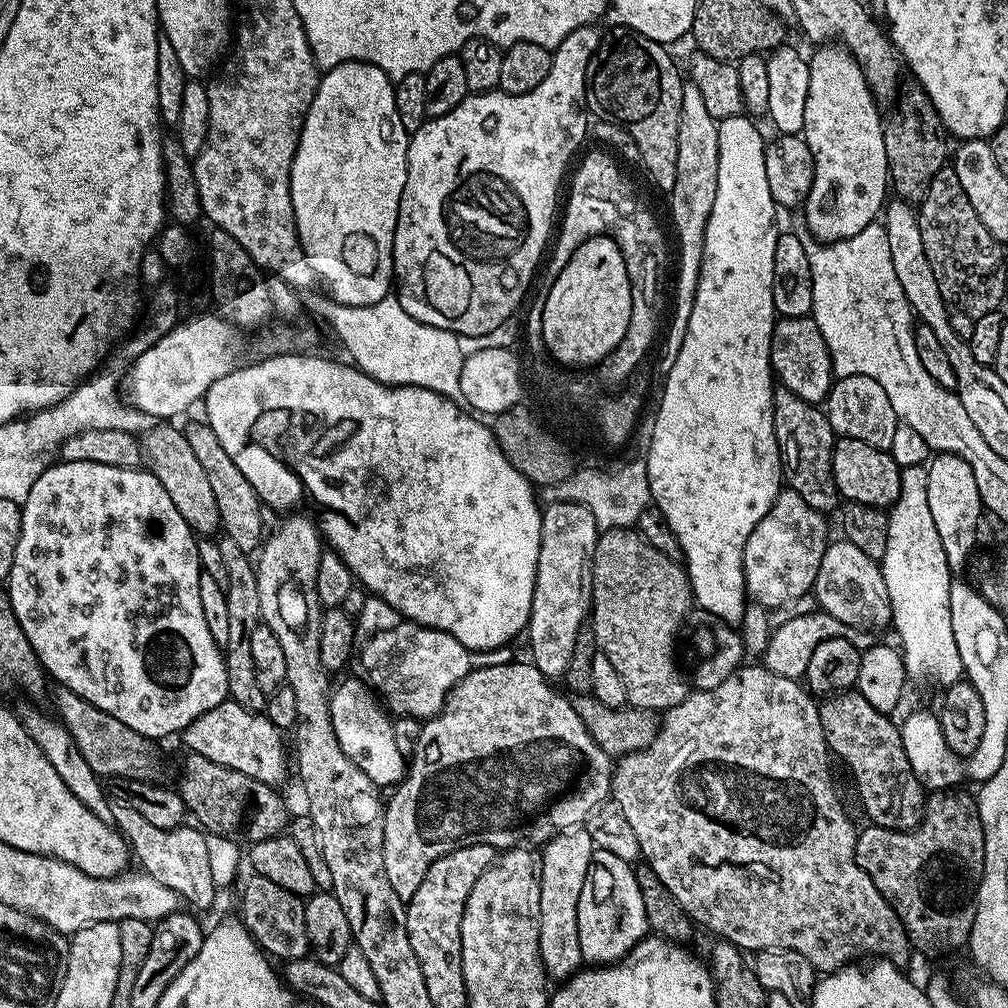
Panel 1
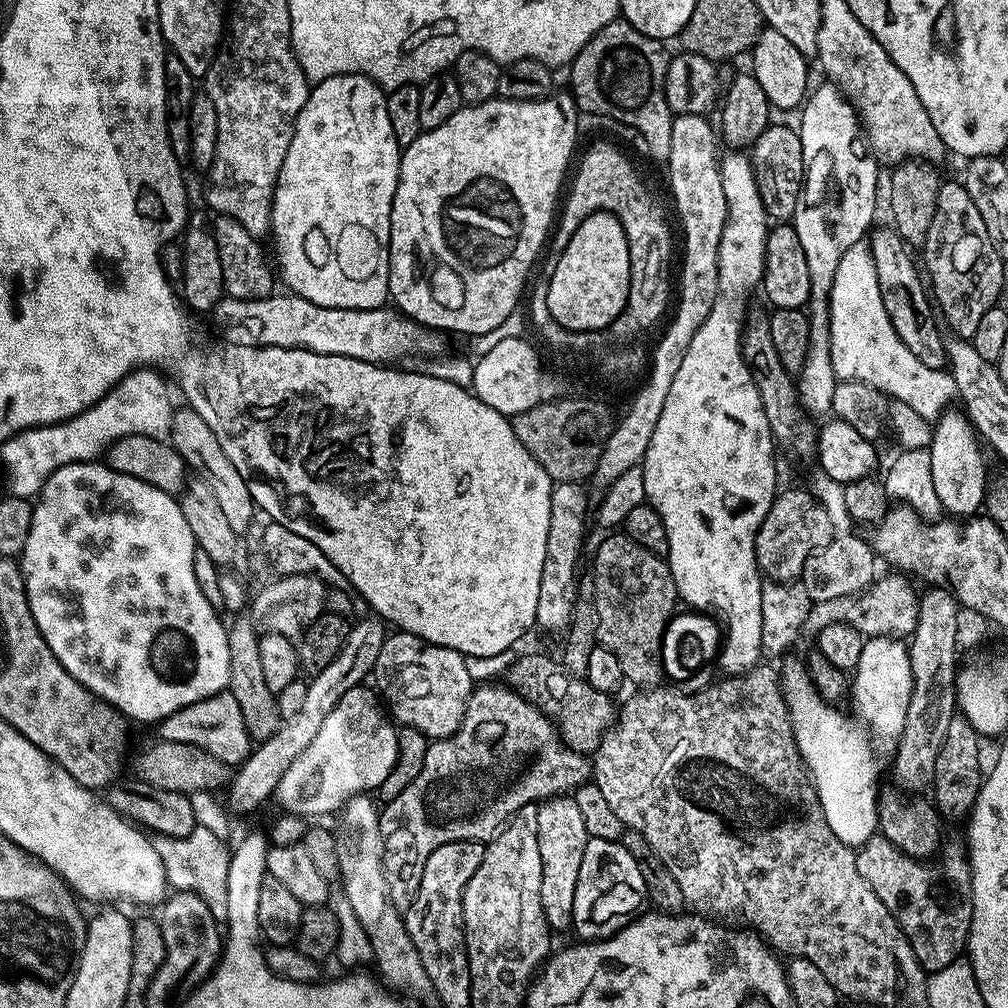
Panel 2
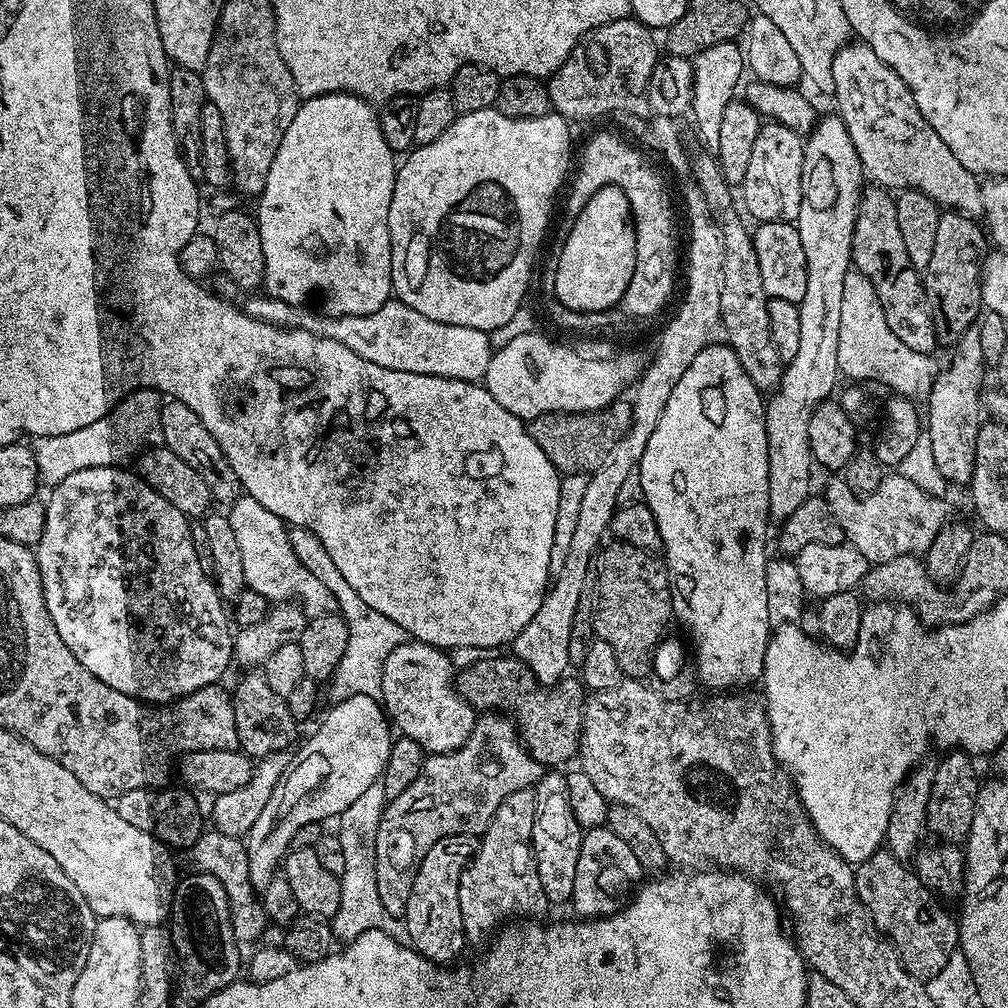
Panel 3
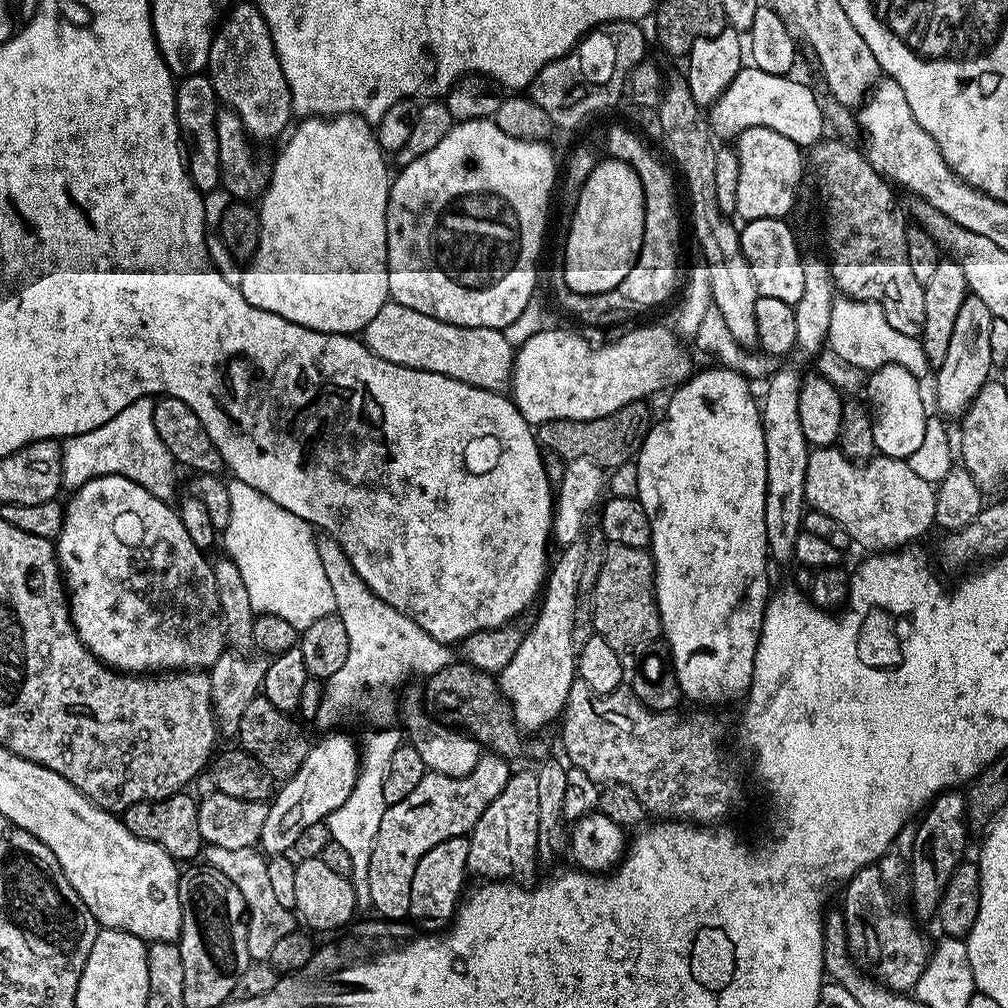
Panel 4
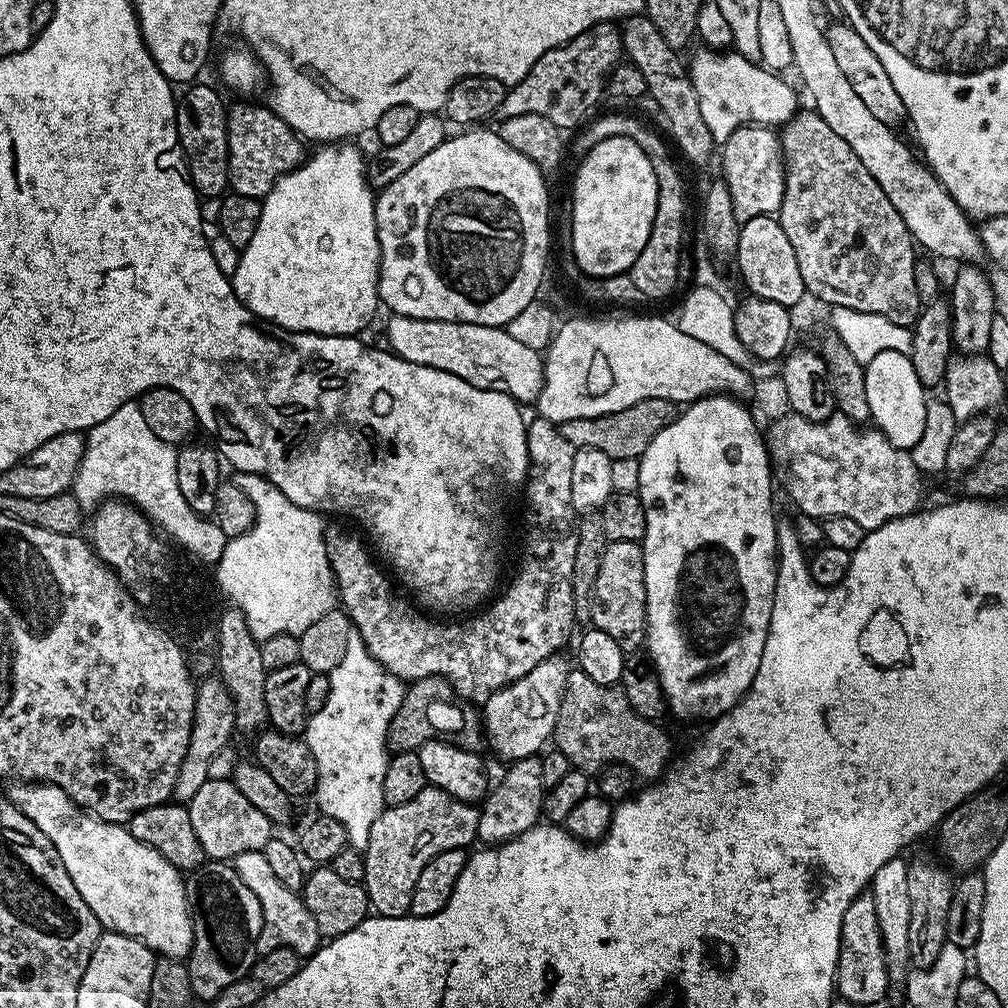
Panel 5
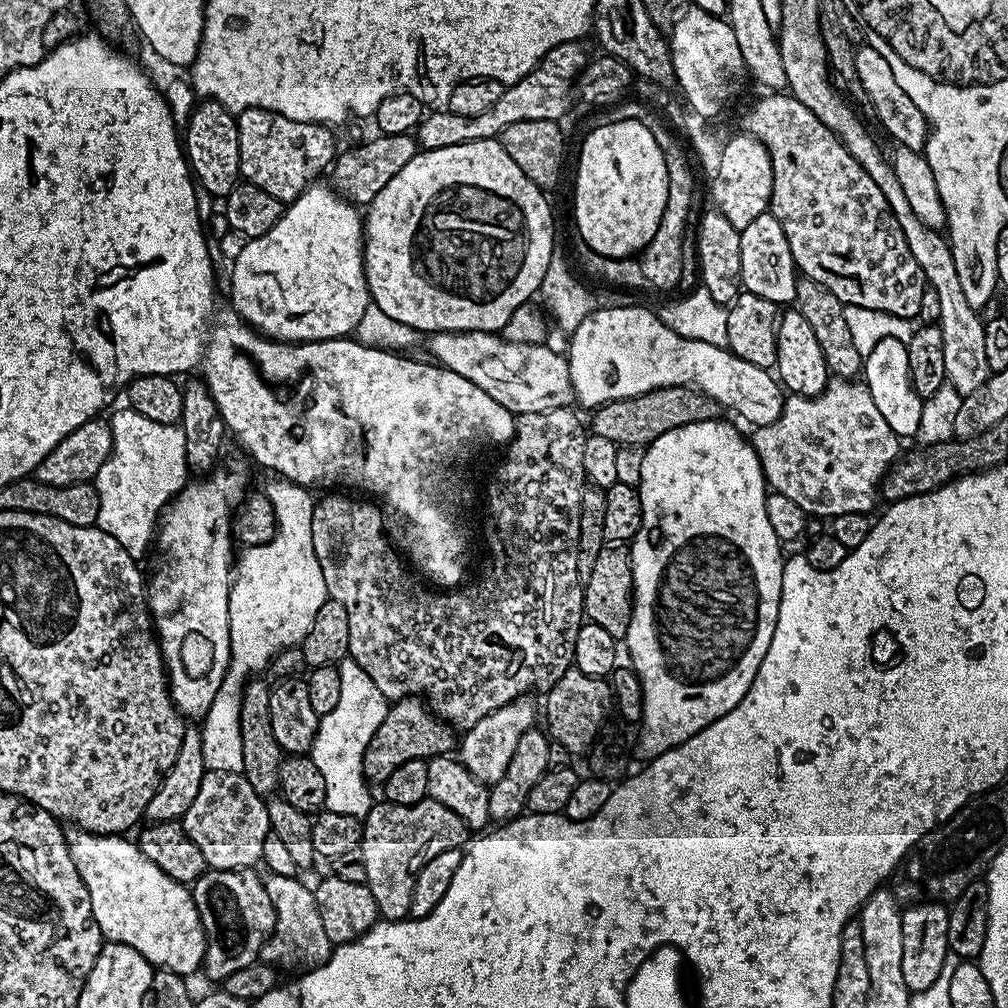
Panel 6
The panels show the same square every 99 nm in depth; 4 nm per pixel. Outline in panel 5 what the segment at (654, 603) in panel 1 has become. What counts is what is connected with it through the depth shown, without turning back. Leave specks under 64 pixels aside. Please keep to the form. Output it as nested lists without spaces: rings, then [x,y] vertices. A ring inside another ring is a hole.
[[[608,541],[606,554],[602,554],[602,567],[592,587],[593,608],[591,627],[602,630],[622,646],[626,654],[645,643],[648,635],[646,622],[646,574],[644,573],[644,550],[634,542]]]

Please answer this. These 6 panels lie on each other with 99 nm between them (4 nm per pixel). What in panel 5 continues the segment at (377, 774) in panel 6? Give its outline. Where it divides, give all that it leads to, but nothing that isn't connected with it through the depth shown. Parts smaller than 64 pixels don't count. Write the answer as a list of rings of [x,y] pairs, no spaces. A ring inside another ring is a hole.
[[[427,676],[421,680],[413,680],[407,685],[402,706],[398,706],[398,714],[390,722],[388,731],[388,746],[393,753],[415,752],[422,743],[420,736],[420,720],[428,728],[433,728],[433,733],[447,739],[449,744],[458,746],[462,750],[480,752],[485,747],[486,736],[482,731],[482,716],[476,712],[471,703],[460,702],[456,709],[452,709],[446,701],[453,699],[454,693],[451,684],[442,676]]]

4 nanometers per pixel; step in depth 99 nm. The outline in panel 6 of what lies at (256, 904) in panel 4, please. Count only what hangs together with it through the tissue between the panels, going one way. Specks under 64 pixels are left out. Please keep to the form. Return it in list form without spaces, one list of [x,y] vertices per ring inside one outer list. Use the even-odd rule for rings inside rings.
[[[268,872],[263,877],[263,882],[266,894],[270,894],[270,902],[274,906],[276,925],[268,935],[268,941],[262,946],[259,959],[277,970],[297,968],[297,973],[300,974],[307,972],[309,968],[328,963],[334,945],[330,938],[326,938],[315,891],[311,887],[307,888],[296,876],[283,876],[273,872]]]

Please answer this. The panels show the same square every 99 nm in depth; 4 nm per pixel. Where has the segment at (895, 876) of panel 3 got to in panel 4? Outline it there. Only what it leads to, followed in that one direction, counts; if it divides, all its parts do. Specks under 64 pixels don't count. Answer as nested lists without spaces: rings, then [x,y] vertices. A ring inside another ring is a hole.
[[[879,867],[858,870],[846,881],[843,892],[844,925],[848,931],[848,951],[853,960],[887,988],[911,993],[930,959],[930,944],[928,948],[927,938],[916,929],[917,921],[892,901],[893,893],[882,878]]]

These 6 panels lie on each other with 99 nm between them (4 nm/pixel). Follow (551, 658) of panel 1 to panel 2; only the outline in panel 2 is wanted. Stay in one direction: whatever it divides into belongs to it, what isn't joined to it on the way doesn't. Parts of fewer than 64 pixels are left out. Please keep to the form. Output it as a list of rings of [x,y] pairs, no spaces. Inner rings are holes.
[[[557,483],[552,490],[552,497],[550,498],[550,534],[546,534],[546,562],[542,562],[542,586],[538,586],[538,610],[536,611],[535,627],[539,628],[561,628],[567,629],[572,620],[573,605],[577,603],[576,597],[576,563],[580,560],[580,551],[584,548],[584,531],[588,528],[588,496],[584,493],[585,485],[578,484],[561,484]]]

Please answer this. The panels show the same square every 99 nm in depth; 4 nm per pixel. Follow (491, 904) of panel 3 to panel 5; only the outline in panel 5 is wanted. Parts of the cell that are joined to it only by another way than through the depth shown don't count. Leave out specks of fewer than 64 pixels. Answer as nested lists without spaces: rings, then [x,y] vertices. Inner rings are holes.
[[[539,755],[527,756],[521,760],[513,760],[507,765],[504,777],[495,781],[494,787],[479,805],[480,821],[477,837],[488,846],[499,846],[507,840],[513,840],[518,834],[538,823],[544,807],[545,786],[542,782],[542,759]]]

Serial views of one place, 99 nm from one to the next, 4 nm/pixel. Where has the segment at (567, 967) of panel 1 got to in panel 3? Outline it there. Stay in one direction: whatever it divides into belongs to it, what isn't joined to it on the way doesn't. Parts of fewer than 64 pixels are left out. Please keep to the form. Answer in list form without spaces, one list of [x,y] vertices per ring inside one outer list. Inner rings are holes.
[[[548,770],[534,786],[534,830],[532,831],[532,853],[536,859],[538,882],[546,894],[549,905],[567,905],[574,890],[574,870],[578,870],[578,850],[582,829],[574,810],[570,810],[570,790],[566,790],[566,775],[560,770]]]

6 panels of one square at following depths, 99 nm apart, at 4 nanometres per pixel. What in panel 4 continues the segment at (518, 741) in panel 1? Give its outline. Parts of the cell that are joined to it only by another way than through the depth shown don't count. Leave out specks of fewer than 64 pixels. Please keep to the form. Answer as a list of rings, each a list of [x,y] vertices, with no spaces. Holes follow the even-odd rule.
[[[495,754],[481,755],[478,766],[465,776],[447,776],[441,772],[425,771],[422,782],[414,786],[414,791],[402,798],[402,802],[389,804],[382,814],[382,826],[378,826],[378,834],[374,838],[374,850],[370,854],[370,870],[368,885],[370,886],[371,907],[376,908],[375,915],[389,922],[400,922],[408,916],[410,910],[410,881],[414,879],[414,866],[426,854],[426,850],[434,850],[438,842],[446,842],[446,838],[468,836],[478,818],[482,818],[482,810],[502,794],[502,786],[506,786],[510,775],[509,761]]]

